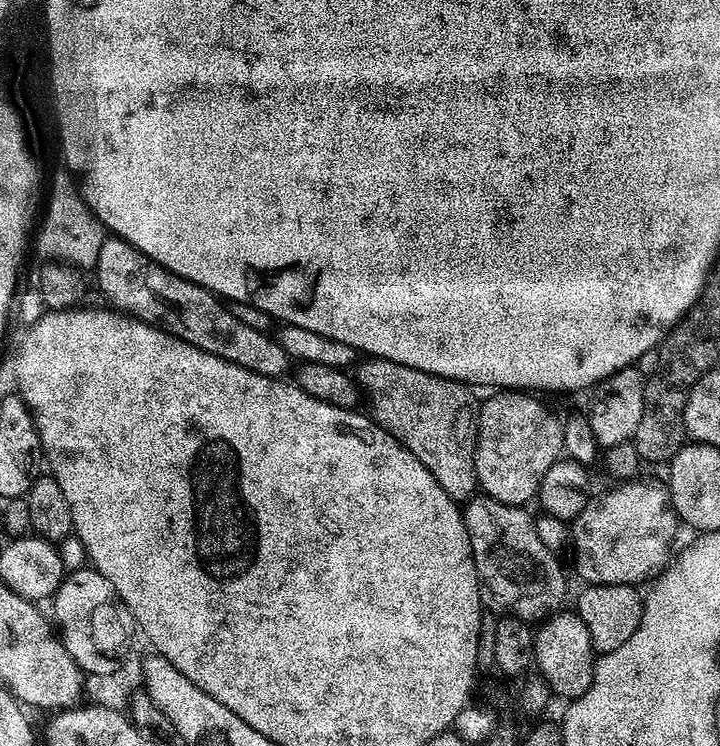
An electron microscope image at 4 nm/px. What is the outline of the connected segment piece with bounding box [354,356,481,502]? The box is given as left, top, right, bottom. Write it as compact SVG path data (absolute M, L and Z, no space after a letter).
M377 356L361 359L355 365L354 379L366 397L366 404L368 400L367 411L376 427L386 429L399 444L404 445L407 452L414 454L414 458L418 458L418 462L422 462L422 466L426 466L426 470L434 474L438 486L446 490L451 500L467 501L477 491L476 435L480 425L481 401L476 400L477 393L469 385L461 384L459 380L414 370L410 366L402 366L398 362L390 362Z

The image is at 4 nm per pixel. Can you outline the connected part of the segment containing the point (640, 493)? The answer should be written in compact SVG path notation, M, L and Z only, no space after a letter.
M636 478L612 487L601 500L589 499L582 514L571 521L576 572L584 579L585 585L640 586L643 580L651 581L668 567L673 555L672 539L678 529L678 517L672 509L672 497L663 483L647 484L642 478Z

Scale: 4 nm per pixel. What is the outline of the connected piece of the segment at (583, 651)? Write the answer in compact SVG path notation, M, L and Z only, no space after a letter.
M556 610L541 623L534 632L534 664L544 676L551 691L558 697L565 696L565 701L578 699L592 684L594 667L594 649L592 639L586 630L586 622L575 611Z

